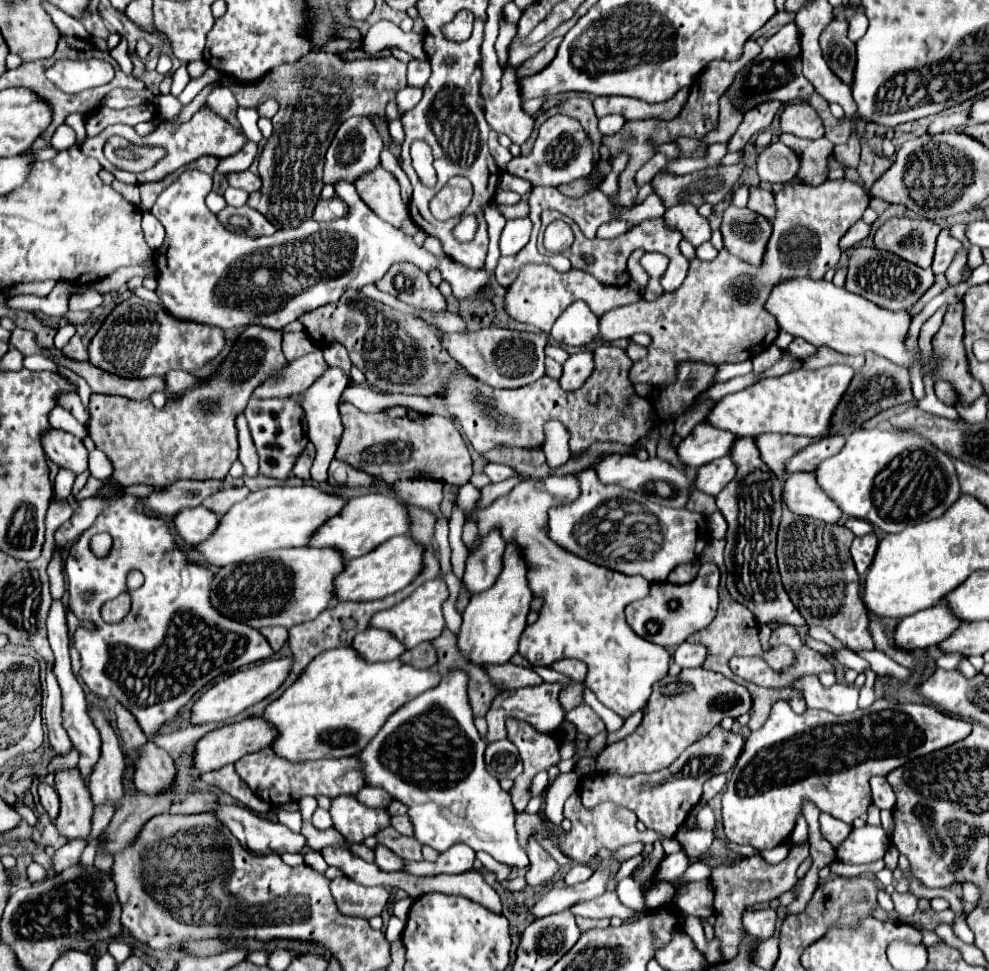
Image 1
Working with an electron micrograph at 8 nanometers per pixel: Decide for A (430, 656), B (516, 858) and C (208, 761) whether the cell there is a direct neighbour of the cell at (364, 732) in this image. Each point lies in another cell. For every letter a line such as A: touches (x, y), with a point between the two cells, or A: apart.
A: touches (413, 666)
B: touches (393, 712)
C: touches (272, 726)

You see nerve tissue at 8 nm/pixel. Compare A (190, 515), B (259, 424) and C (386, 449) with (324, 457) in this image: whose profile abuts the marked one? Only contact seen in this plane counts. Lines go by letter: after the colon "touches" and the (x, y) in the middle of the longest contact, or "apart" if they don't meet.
A: apart
B: touches (306, 421)
C: touches (342, 430)

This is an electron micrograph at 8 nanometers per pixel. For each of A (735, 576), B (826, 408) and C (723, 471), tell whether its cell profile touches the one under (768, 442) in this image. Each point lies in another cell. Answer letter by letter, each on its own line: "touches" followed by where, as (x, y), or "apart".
A: touches (765, 462)
B: touches (786, 433)
C: apart

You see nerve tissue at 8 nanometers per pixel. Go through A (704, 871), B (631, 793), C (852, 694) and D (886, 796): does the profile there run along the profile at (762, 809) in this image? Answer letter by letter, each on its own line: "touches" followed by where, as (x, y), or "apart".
A: apart
B: touches (737, 758)
C: touches (832, 712)
D: touches (870, 785)

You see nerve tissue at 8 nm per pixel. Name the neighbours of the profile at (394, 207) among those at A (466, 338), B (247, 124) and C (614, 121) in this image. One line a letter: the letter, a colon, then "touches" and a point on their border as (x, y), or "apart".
A: apart
B: apart
C: apart

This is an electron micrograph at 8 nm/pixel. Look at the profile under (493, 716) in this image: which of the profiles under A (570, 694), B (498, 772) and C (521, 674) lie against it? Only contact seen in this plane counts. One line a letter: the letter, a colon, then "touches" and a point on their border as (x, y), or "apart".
A: touches (559, 702)
B: touches (497, 740)
C: touches (524, 686)

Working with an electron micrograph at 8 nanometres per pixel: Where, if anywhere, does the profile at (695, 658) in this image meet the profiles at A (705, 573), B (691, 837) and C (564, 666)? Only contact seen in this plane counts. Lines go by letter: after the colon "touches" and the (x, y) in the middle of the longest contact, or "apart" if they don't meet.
A: touches (679, 644)
B: apart
C: apart

